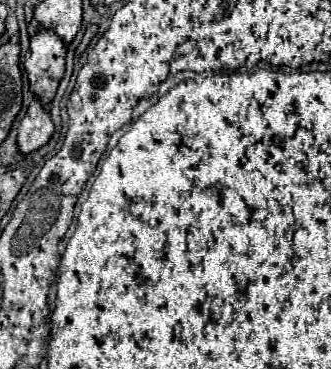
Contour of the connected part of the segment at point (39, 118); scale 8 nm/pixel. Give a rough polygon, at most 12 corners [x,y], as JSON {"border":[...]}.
{"border":[[37,97],[17,127],[21,155],[43,147],[53,121]]}

